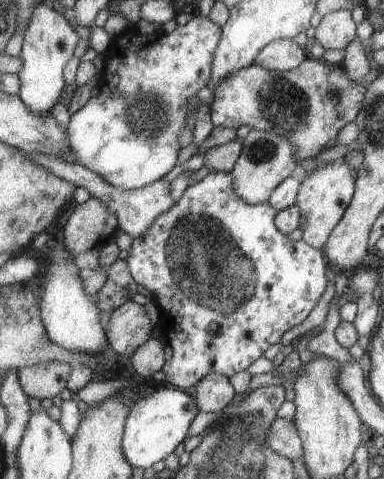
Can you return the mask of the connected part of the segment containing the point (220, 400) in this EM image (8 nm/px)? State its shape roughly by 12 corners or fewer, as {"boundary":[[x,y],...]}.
{"boundary":[[204,377],[191,393],[205,413],[224,414],[237,392],[230,378]]}

